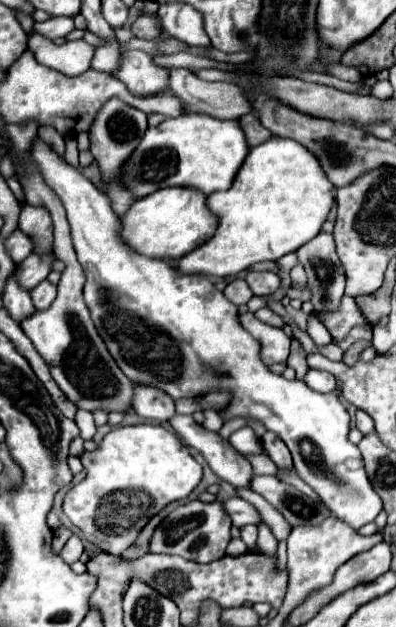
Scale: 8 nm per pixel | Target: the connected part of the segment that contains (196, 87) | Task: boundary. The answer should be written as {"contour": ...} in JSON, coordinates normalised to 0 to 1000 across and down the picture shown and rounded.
{"contour":[[[429,110],[429,142],[460,161],[465,180],[520,180],[551,190],[601,190],[631,180],[621,148],[591,132],[525,132],[475,110]]]}

